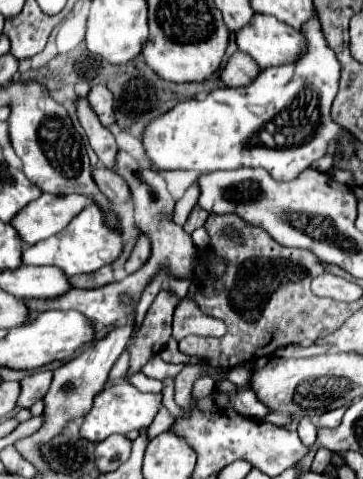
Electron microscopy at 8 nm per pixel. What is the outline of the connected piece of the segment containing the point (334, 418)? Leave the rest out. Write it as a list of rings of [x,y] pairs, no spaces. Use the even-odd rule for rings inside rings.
[[[339,408],[339,410],[333,410],[333,412],[325,412],[325,416],[319,416],[317,418],[317,430],[321,428],[337,428],[341,424],[341,418],[345,414],[347,408]]]

